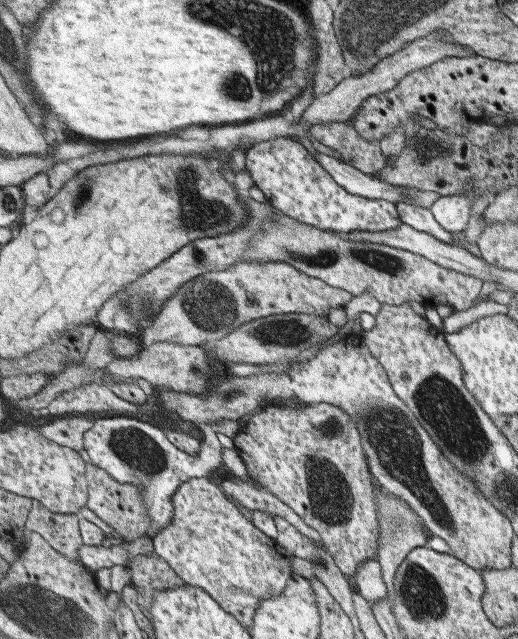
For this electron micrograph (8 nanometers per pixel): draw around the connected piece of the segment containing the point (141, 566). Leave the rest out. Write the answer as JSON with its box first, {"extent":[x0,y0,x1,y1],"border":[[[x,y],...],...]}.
{"extent":[127,551,187,623],"border":[[[157,551],[133,557],[132,565],[128,565],[127,569],[131,570],[131,583],[138,591],[138,605],[142,607],[144,615],[152,619],[152,623],[153,615],[150,609],[154,603],[155,592],[182,587],[187,583],[169,561],[166,561]]]}

